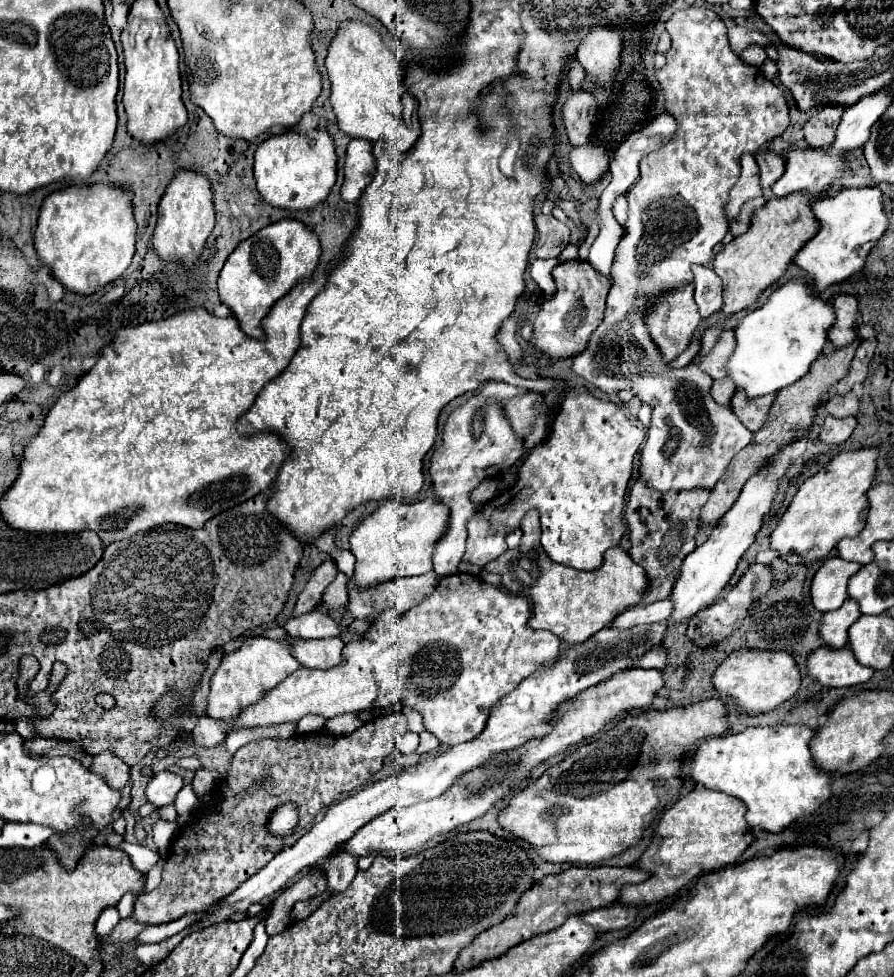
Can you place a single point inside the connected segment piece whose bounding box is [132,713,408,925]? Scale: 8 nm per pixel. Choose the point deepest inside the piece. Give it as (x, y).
(214, 853)

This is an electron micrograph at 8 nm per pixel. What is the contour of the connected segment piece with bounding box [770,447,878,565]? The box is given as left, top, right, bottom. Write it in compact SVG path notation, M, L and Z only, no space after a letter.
M862 447L856 451L844 451L844 453L838 453L830 463L826 463L814 477L806 479L804 485L794 495L778 527L774 529L770 537L770 547L780 551L782 559L786 559L788 563L810 565L816 559L824 559L836 547L840 539L858 535L866 525L866 515L868 515L866 491L872 487L872 481L874 481L876 459L878 459L878 447Z

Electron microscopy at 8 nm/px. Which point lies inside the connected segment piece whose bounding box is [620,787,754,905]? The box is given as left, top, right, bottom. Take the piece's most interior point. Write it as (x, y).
(710, 832)

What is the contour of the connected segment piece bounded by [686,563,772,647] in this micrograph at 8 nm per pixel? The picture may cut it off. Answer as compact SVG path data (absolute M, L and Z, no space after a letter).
M752 563L752 565L748 567L748 571L740 577L740 581L734 585L734 589L732 589L726 597L714 601L710 607L700 609L700 611L694 615L694 619L688 621L686 637L688 637L696 647L710 647L710 645L714 645L714 643L718 643L718 641L724 641L726 637L730 637L730 635L742 625L744 617L748 615L748 609L750 609L762 595L766 595L766 593L770 591L770 587L772 587L772 567L770 567L770 565L762 565L762 563Z

